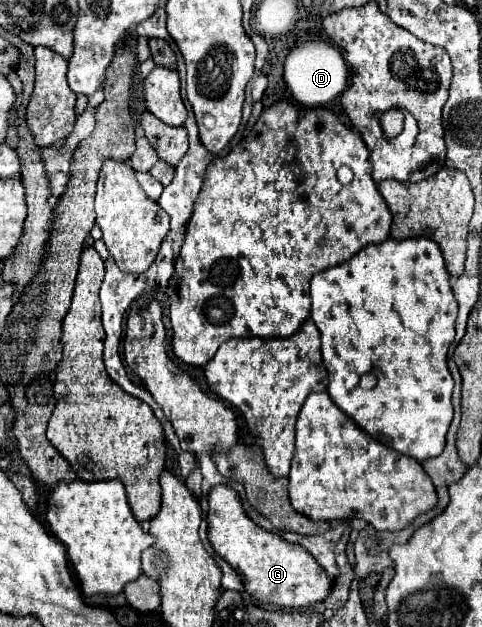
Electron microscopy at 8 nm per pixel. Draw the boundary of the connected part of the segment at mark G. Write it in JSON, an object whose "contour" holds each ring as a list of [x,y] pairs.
{"contour":[[[217,485],[209,493],[209,541],[215,553],[225,559],[241,577],[245,591],[261,603],[299,609],[321,603],[331,589],[327,573],[303,551],[301,545],[289,543],[283,537],[255,525],[243,511],[239,495],[229,485]]]}

